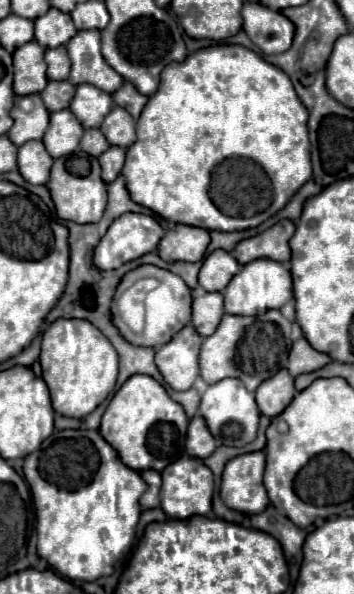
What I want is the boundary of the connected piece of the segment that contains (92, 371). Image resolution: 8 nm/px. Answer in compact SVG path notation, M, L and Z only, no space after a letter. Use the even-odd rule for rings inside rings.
M58 318L42 336L42 378L50 390L52 406L62 416L84 418L102 404L116 386L118 354L108 338L88 320Z

